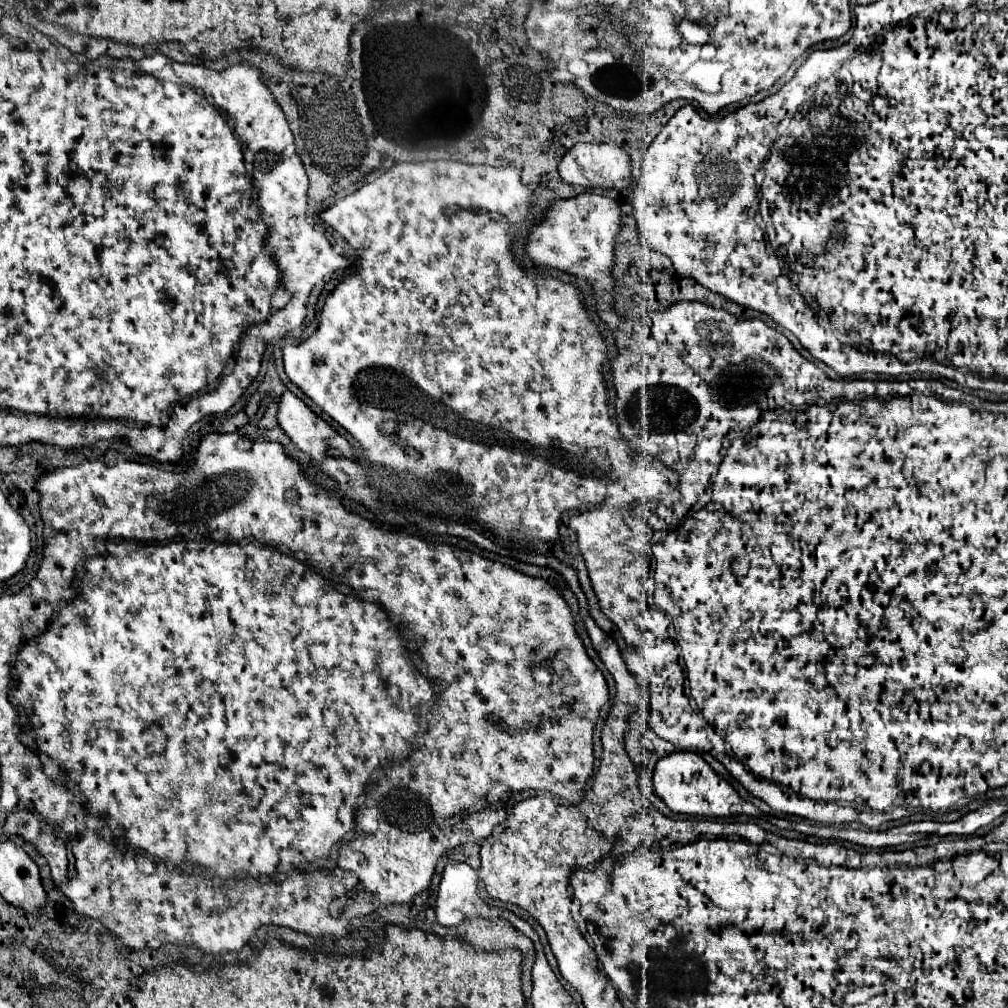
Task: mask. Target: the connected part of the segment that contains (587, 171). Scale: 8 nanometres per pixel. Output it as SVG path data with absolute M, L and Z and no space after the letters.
M576 143L560 161L560 177L586 189L628 189L632 185L632 167L628 153L612 143Z

